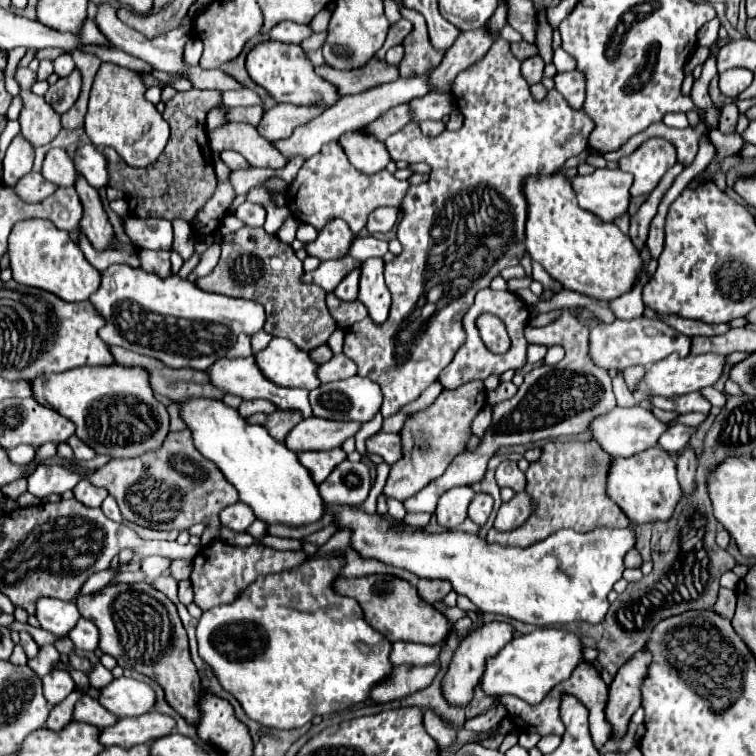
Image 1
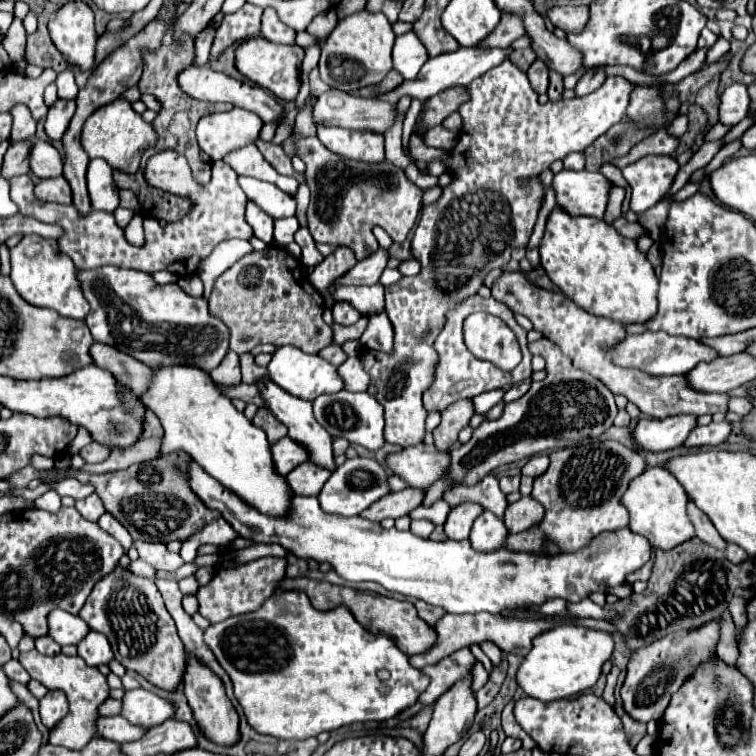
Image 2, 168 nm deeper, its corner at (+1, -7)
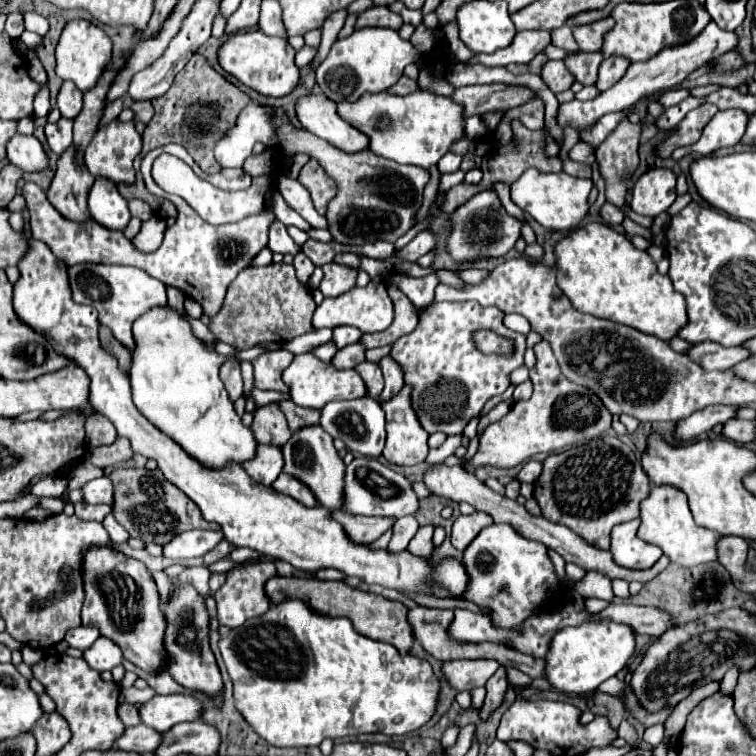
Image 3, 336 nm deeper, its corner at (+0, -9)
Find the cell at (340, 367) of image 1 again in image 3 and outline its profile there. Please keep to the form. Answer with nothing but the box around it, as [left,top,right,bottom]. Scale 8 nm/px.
[353,362,383,398]

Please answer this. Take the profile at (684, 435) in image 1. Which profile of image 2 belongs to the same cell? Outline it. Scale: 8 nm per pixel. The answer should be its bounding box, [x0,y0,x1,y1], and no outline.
[686,422,732,448]

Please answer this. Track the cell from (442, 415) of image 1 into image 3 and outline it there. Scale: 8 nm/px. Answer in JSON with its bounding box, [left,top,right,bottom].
[333,510,395,542]

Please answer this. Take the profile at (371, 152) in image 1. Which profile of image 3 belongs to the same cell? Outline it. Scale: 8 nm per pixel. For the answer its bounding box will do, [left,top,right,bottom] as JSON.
[297,94,369,154]

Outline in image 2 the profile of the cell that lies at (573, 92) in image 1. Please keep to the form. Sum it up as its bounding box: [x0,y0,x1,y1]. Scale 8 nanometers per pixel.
[576,66,606,96]

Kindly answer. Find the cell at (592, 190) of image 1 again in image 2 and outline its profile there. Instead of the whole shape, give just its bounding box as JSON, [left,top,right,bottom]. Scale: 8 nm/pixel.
[552,170,610,218]

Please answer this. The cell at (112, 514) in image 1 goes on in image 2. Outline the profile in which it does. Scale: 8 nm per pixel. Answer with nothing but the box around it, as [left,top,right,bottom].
[98,514,132,564]

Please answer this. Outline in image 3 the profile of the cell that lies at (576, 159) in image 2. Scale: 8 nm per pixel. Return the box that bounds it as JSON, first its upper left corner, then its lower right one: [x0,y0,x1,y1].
[569,142,595,166]

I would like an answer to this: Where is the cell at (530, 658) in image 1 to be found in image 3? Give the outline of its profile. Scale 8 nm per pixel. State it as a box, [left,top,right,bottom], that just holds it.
[545,622,635,694]

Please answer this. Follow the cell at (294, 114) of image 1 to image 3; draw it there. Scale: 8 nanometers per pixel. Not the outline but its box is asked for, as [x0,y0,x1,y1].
[337,90,463,168]

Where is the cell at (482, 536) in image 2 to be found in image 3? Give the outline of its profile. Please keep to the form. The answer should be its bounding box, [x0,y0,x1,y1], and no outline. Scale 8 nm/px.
[463,524,565,628]

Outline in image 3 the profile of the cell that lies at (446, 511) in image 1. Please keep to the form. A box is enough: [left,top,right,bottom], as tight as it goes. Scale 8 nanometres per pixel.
[451,512,493,552]

